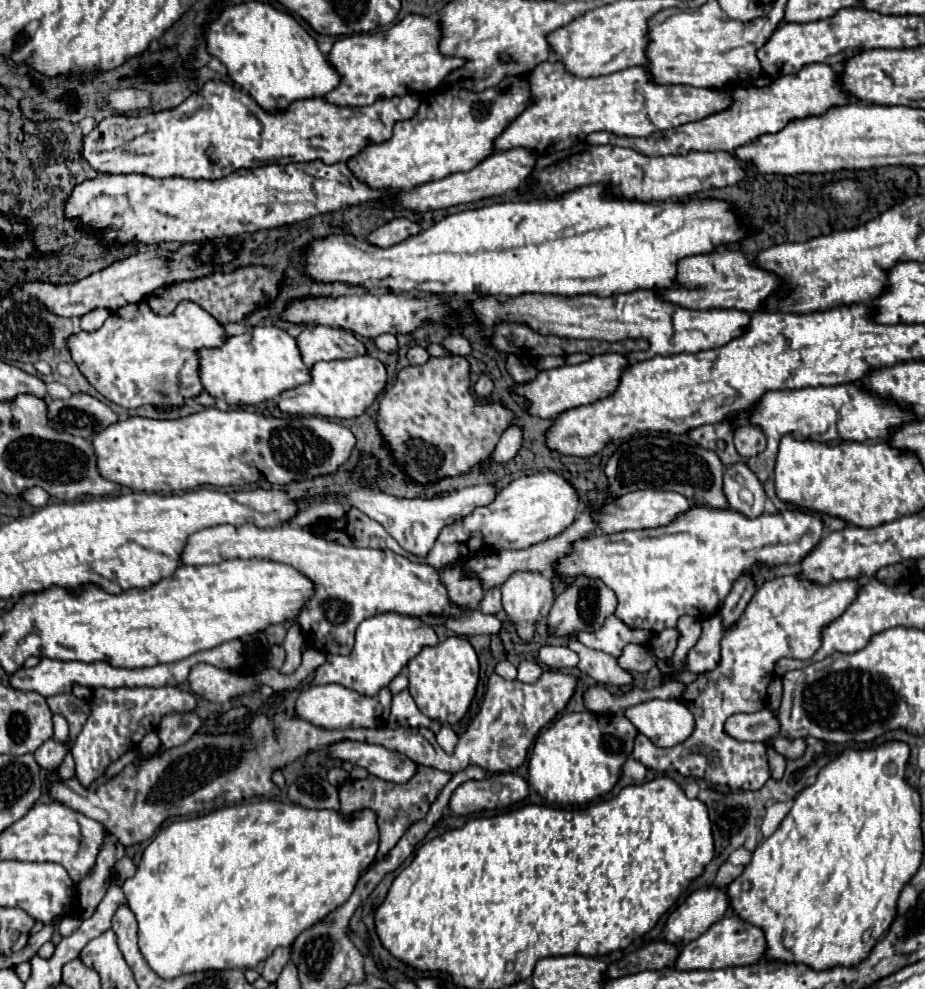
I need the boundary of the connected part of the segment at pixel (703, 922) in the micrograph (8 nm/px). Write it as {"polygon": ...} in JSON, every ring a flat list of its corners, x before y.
{"polygon":[[716,887,698,889,668,915,664,937,668,943,682,947,700,937,710,925,720,921,726,909,728,897,724,891]]}

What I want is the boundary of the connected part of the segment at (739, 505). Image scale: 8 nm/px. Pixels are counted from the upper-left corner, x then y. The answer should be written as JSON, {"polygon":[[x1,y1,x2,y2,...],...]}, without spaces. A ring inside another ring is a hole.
{"polygon":[[736,463,724,471,724,493,730,507,744,513,744,517,756,519,764,513,766,493,746,463]]}

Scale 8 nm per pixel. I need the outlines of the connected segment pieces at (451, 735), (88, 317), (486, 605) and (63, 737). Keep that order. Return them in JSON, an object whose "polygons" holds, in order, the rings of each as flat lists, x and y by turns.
{"polygons":[[[442,725,442,729,440,729,440,747,444,749,444,751,448,751,448,753,452,753,452,749,456,747,456,733,452,731,452,727,450,725]],[[94,309,92,313,86,313,84,317,80,317,80,329,92,333,102,327,102,323,108,319,108,315,110,315,108,309]],[[498,587,486,591,486,593,484,593,484,599,482,599,482,603,480,603,480,611,482,611,484,615,498,615,498,613,502,611,500,597,502,597,502,593,500,593]],[[54,715,54,735,52,735,54,741,60,741,60,743,68,743,70,741,70,735,68,735,68,723,62,715]]]}

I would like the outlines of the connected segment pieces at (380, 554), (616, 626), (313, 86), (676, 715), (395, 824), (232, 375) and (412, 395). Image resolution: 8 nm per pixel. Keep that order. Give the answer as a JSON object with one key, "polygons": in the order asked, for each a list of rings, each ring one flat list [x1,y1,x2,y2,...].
{"polygons":[[[290,523,272,529,260,529,256,525,208,527,188,537,182,553,184,565,208,565,228,559,268,559,286,563,308,577,314,583,314,595,300,611,298,623,306,643,322,653,348,655,354,647,354,631,358,623,378,613,394,611,414,617,426,613,456,617,464,613,448,601,448,591,440,579,440,573,430,565,412,563,392,551,330,543,302,527,292,527]],[[610,615,602,629,594,631,594,633,578,633,578,641,584,643,590,649,600,649,604,653,610,653,614,657,618,657,622,653,622,647,630,641,634,643,642,643,648,645,652,639,650,631,644,629,630,629,626,627,620,619,616,619,614,615]],[[248,1,230,5,212,25,204,25,208,53,214,55,236,81,264,111,286,109,296,99,324,97,340,77,328,59,320,53,308,31,288,13,270,3]],[[650,699,624,709,624,715,654,745,674,747,690,737,694,729,692,713,674,699]],[[420,767,416,777,412,777,412,785,396,785,388,781,380,781,378,777,366,777,366,779,348,779,346,783,340,785,340,811,344,817,350,817,352,813,358,813,362,809,370,809,376,813,378,829,380,829,380,847,376,853,376,861,382,861,388,851,398,843,398,835,402,835,412,823,420,821,426,817,432,801,440,793,440,789,450,781,450,773,444,773,440,769,432,767]],[[254,327,250,333,228,337,220,347,204,347,198,353,198,365,204,391,238,407,274,399,282,391,310,381,310,369,300,359,296,339,278,327]],[[460,355,430,357,424,365,404,367,396,375,394,385,384,391,384,397,378,409,378,427,384,439,390,443,390,449,396,461,406,469,408,477,416,479,418,483,430,483,446,475,466,473,472,465,492,455,500,435,510,425,512,411,504,409,500,403,478,405,472,399,469,368,469,362]]]}

